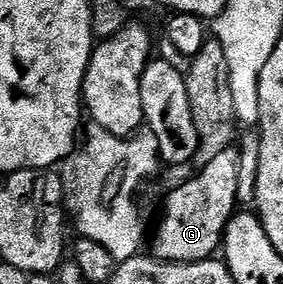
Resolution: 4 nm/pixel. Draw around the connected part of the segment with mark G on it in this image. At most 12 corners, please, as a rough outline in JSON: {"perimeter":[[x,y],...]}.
{"perimeter":[[219,150],[168,197],[151,252],[206,261],[238,209],[241,150]]}

